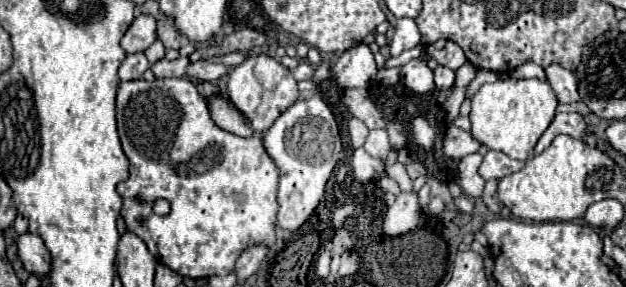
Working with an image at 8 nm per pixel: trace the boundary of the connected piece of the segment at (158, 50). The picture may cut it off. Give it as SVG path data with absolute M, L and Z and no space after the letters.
M155 40L147 50L145 50L145 56L147 56L147 60L153 64L153 62L157 62L157 60L161 60L163 58L163 54L165 54L165 48L163 48L163 44L161 44L161 40Z

